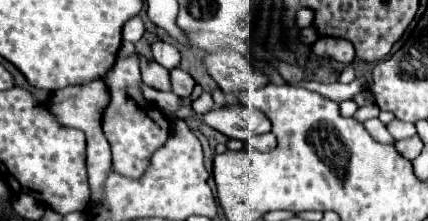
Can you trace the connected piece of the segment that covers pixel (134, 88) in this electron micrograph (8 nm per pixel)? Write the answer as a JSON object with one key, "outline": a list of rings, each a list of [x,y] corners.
{"outline":[[[133,52],[131,56],[119,54],[115,60],[115,66],[105,74],[105,86],[109,90],[109,104],[103,112],[103,132],[109,140],[111,152],[113,152],[113,170],[127,178],[141,178],[149,168],[149,158],[155,150],[159,150],[171,132],[171,120],[163,114],[159,108],[155,108],[151,102],[145,100],[141,90],[141,66],[139,66],[139,54]]]}

